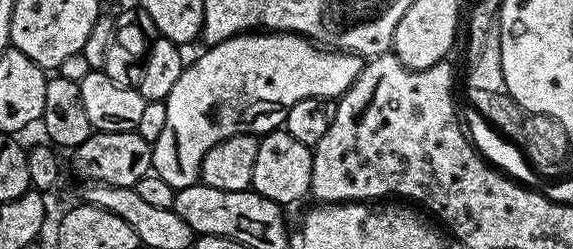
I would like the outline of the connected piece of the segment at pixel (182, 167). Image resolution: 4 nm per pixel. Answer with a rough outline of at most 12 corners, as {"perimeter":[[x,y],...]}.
{"perimeter":[[243,32],[183,67],[153,175],[199,183],[204,154],[344,95],[361,56]]}

